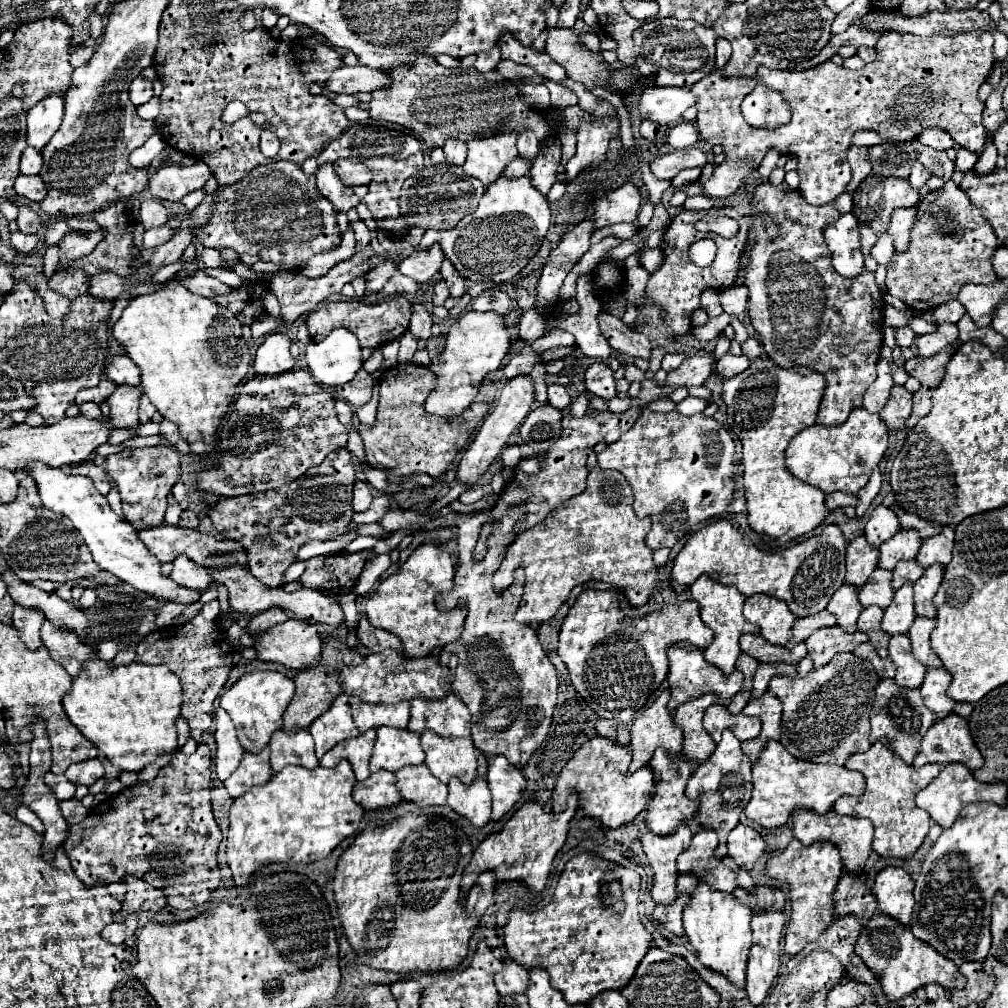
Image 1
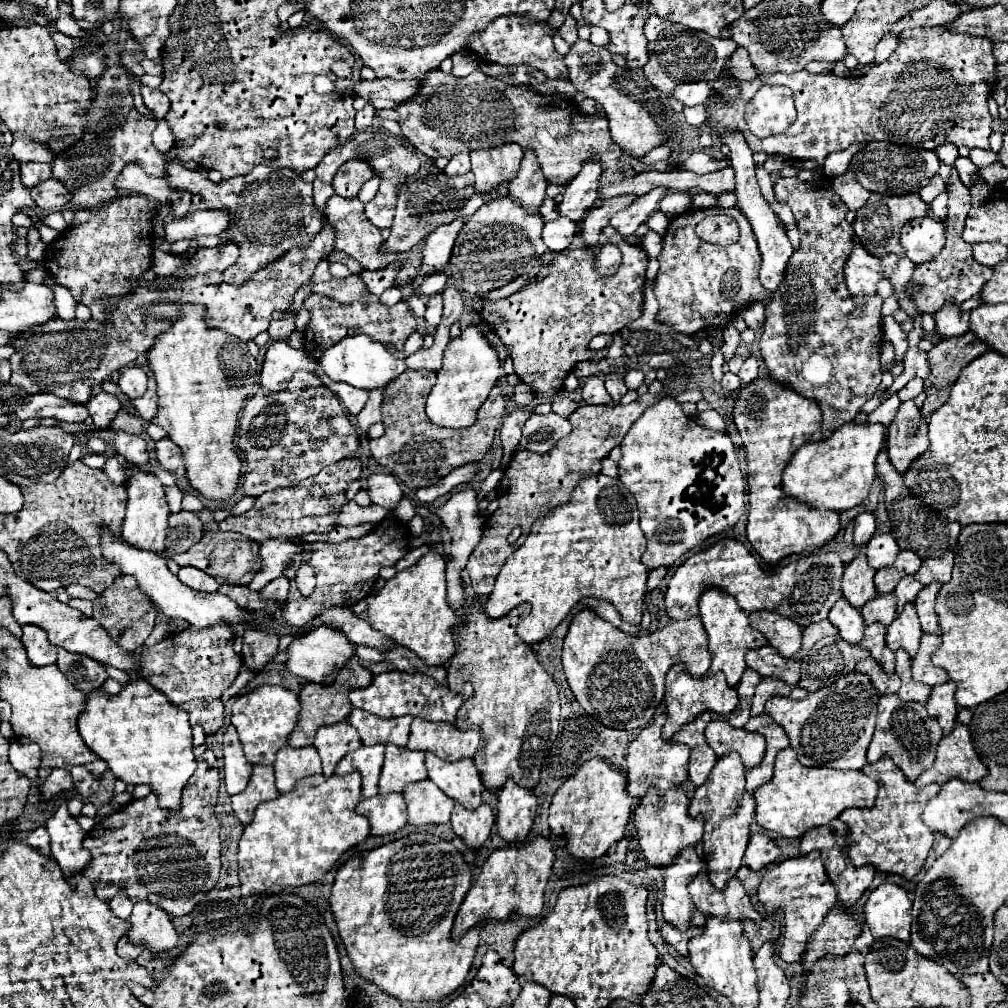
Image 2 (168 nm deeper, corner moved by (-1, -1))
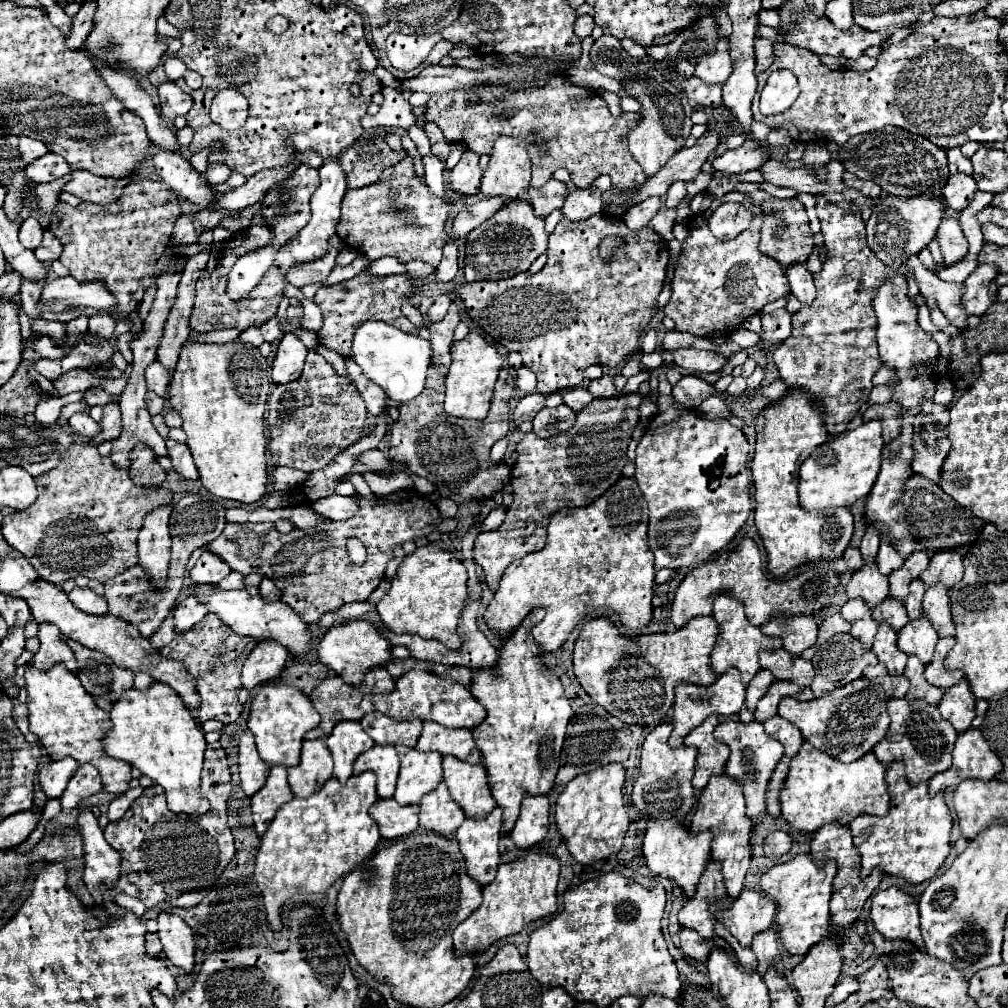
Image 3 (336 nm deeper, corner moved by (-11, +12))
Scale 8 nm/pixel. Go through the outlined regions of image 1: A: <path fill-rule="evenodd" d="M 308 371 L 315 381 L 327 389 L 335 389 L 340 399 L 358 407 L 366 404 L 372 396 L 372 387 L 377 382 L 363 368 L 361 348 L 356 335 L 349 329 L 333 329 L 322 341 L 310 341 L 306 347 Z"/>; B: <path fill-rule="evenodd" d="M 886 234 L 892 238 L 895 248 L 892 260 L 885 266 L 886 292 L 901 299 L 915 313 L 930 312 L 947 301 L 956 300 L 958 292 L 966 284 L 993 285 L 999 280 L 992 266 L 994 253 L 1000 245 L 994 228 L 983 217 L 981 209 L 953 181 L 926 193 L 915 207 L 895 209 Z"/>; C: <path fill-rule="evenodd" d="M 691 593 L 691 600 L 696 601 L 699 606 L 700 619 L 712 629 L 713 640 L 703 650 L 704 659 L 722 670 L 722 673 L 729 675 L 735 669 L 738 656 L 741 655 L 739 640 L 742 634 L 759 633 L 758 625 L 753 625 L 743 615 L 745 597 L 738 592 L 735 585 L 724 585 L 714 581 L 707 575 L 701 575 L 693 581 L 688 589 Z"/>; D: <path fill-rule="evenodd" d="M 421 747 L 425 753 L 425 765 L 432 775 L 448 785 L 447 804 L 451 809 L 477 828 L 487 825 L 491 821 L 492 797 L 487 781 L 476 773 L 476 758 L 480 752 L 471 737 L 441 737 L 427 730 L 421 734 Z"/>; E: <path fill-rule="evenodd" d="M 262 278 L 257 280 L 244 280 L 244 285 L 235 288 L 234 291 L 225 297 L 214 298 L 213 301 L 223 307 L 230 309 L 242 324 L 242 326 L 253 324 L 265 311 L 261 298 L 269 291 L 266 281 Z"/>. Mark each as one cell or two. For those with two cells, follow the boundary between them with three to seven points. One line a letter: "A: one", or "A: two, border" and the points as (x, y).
A: two, border (362, 368), (351, 380), (334, 388)
B: two, border (915, 207), (916, 214), (910, 230), (907, 247), (902, 251), (895, 252)
C: one
D: two, border (476, 773), (469, 783), (464, 783), (456, 778), (451, 778), (446, 783)
E: one

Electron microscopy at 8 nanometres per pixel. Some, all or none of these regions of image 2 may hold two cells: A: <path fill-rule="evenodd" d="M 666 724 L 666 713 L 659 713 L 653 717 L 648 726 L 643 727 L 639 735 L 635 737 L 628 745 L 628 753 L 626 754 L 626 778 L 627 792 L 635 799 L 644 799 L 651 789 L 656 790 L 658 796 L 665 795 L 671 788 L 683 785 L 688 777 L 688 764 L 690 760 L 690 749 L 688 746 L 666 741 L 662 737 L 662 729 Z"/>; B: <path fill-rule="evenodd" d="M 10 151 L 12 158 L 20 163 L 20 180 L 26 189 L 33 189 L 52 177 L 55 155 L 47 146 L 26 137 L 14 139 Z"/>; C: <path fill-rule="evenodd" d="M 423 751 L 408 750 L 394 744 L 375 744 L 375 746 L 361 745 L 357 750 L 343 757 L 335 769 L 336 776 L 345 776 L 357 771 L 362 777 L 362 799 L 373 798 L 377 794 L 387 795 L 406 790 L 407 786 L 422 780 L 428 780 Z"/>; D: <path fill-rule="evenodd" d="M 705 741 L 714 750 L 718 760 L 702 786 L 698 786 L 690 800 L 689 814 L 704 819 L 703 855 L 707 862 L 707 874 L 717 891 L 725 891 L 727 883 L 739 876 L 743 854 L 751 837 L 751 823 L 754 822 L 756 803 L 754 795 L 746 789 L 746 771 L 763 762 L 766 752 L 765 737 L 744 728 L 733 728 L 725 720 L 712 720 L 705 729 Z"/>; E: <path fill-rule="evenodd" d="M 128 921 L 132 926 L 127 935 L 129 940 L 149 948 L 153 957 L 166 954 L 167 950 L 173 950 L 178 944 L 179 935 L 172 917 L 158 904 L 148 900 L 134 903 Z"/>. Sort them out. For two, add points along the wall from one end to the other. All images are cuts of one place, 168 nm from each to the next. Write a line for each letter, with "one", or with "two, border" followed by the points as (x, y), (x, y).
A: one
B: two, border (51, 163), (29, 161), (20, 165)
C: two, border (385, 745), (383, 763), (377, 784), (379, 793)
D: two, border (718, 758), (735, 752), (746, 770)
E: one

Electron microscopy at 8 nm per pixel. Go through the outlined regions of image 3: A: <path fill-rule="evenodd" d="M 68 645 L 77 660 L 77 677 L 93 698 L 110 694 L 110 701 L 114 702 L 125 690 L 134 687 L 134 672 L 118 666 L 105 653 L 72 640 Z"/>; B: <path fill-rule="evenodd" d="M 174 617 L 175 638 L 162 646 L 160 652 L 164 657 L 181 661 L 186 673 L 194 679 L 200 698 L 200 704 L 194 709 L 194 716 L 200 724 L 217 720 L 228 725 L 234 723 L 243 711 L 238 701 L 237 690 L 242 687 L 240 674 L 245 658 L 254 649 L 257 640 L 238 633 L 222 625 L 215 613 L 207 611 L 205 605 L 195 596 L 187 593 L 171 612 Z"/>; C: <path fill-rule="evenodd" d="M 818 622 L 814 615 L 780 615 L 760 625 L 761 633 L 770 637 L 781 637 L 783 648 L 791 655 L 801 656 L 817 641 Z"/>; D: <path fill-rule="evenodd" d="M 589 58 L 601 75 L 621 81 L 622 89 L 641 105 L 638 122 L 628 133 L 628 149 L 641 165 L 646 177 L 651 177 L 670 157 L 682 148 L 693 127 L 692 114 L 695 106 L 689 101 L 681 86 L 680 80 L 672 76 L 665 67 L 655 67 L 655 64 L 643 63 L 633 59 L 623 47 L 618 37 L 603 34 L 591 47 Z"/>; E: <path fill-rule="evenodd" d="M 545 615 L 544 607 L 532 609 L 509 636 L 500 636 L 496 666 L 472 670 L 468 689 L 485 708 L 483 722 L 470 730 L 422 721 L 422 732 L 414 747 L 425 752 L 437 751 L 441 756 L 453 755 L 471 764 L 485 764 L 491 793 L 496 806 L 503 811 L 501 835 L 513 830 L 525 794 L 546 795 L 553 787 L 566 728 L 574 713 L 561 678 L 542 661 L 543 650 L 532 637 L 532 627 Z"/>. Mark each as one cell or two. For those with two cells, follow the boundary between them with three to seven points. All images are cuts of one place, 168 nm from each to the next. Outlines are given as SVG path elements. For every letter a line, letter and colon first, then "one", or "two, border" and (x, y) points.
A: one
B: two, border (207, 611), (190, 628), (176, 633)
C: one
D: one
E: two, border (472, 730), (471, 734), (479, 749), (482, 762)

